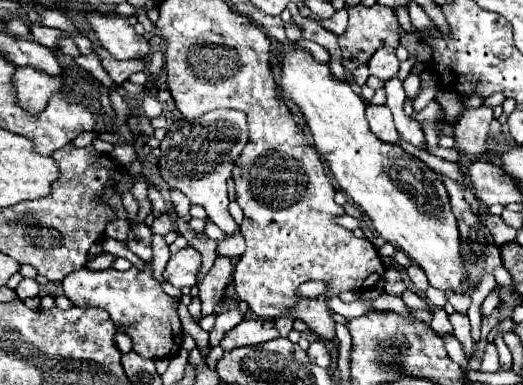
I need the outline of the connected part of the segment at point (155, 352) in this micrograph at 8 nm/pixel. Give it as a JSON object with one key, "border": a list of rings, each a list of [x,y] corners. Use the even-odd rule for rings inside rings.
{"border":[[[151,264],[143,272],[135,266],[127,272],[82,268],[63,280],[63,290],[75,306],[99,306],[107,310],[117,328],[133,338],[133,350],[147,360],[173,358],[181,348],[183,328],[175,310],[179,298],[171,298],[161,290],[159,282],[151,276]]]}

